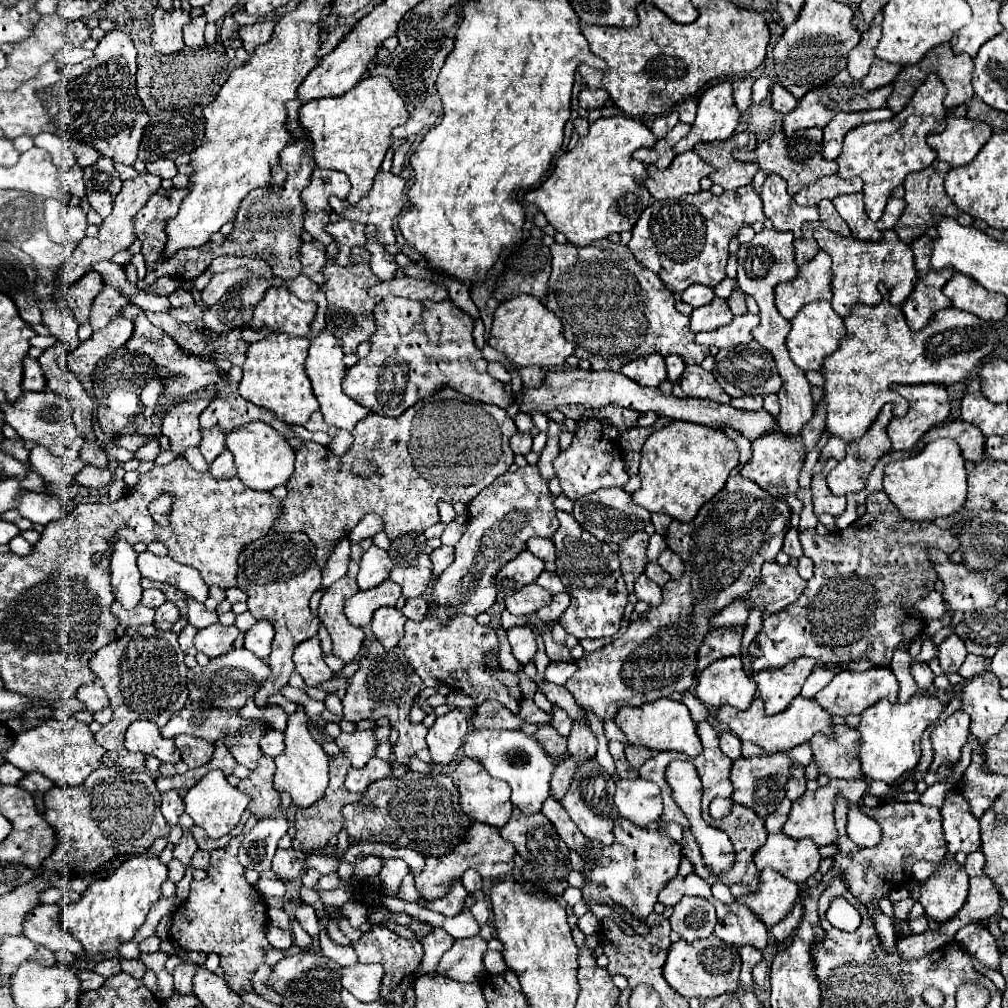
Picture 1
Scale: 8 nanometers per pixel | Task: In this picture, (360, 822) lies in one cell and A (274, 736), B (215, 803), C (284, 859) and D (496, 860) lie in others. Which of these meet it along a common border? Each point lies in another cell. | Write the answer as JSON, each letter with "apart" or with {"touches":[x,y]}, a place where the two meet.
{"A":"apart","B":"apart","C":"apart","D":{"touches":[454,846]}}

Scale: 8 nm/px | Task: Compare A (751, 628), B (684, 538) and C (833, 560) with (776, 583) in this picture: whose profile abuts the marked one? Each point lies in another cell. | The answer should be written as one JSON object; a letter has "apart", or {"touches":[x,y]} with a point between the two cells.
{"A":{"touches":[759,608]},"B":{"touches":[757,577]},"C":{"touches":[788,604]}}

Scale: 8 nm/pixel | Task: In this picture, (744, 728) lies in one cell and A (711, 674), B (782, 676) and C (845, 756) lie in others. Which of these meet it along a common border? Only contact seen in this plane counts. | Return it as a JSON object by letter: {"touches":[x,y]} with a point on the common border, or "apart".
{"A":{"touches":[735,707]},"B":{"touches":[780,710]},"C":{"touches":[824,735]}}

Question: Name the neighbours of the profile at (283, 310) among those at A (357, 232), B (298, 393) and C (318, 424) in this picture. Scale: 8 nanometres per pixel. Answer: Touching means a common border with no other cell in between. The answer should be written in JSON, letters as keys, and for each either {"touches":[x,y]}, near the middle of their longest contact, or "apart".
{"A":"apart","B":{"touches":[289,334]},"C":"apart"}

